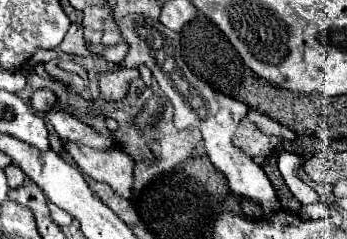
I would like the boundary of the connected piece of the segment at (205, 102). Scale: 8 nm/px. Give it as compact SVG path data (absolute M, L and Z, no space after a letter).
M125 16L121 20L117 20L119 30L123 32L127 44L129 44L129 52L125 56L123 62L119 62L121 68L135 68L137 64L145 64L155 80L159 82L161 90L165 92L165 96L169 98L175 114L173 114L173 124L177 130L185 130L189 128L189 124L197 124L197 128L203 134L203 142L205 142L205 150L213 162L213 166L225 174L229 188L235 194L241 194L249 200L255 200L261 204L263 214L269 216L271 212L279 210L279 202L277 202L277 194L269 182L269 178L265 176L263 168L259 164L253 162L251 156L247 156L243 150L239 150L237 146L231 144L233 132L237 130L237 124L241 122L241 118L247 116L247 106L239 100L233 100L221 92L215 92L209 84L205 84L203 80L199 80L183 62L181 58L181 44L179 44L179 34L175 34L173 30L165 28L159 20L147 18L147 16Z

